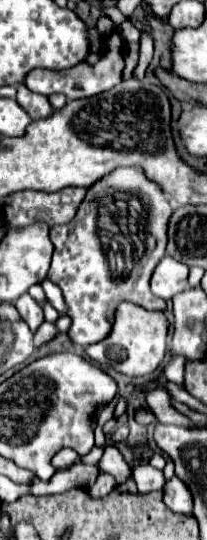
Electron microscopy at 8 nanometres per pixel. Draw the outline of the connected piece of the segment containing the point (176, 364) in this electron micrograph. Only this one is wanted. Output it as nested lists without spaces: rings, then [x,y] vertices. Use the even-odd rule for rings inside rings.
[[[171,355],[171,361],[167,363],[165,367],[165,377],[169,381],[175,381],[179,385],[183,385],[183,369],[185,369],[185,357],[179,357],[179,355]]]

